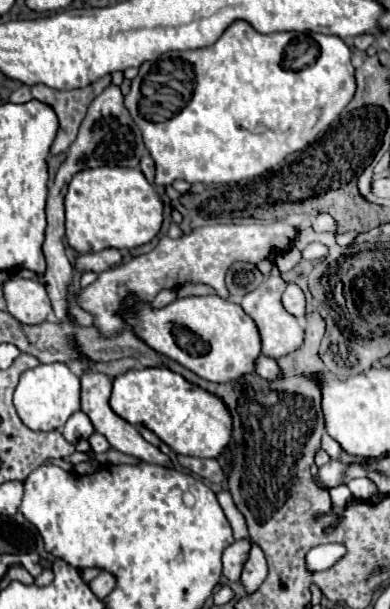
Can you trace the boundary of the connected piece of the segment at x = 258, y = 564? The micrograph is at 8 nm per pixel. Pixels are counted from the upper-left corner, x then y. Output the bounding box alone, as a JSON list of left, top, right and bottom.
[242,543,268,593]

